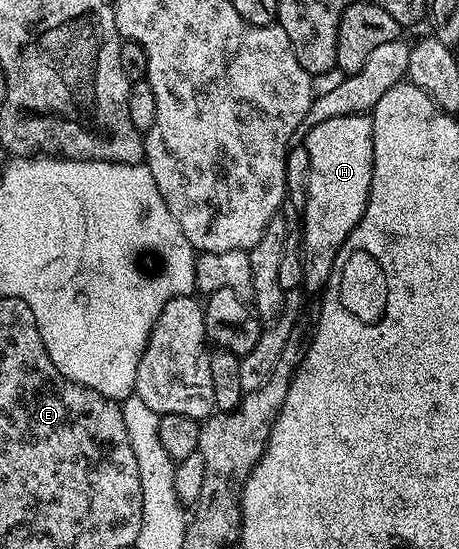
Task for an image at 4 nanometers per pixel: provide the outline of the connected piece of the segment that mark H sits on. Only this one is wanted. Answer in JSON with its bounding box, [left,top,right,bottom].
[300,113,373,291]

